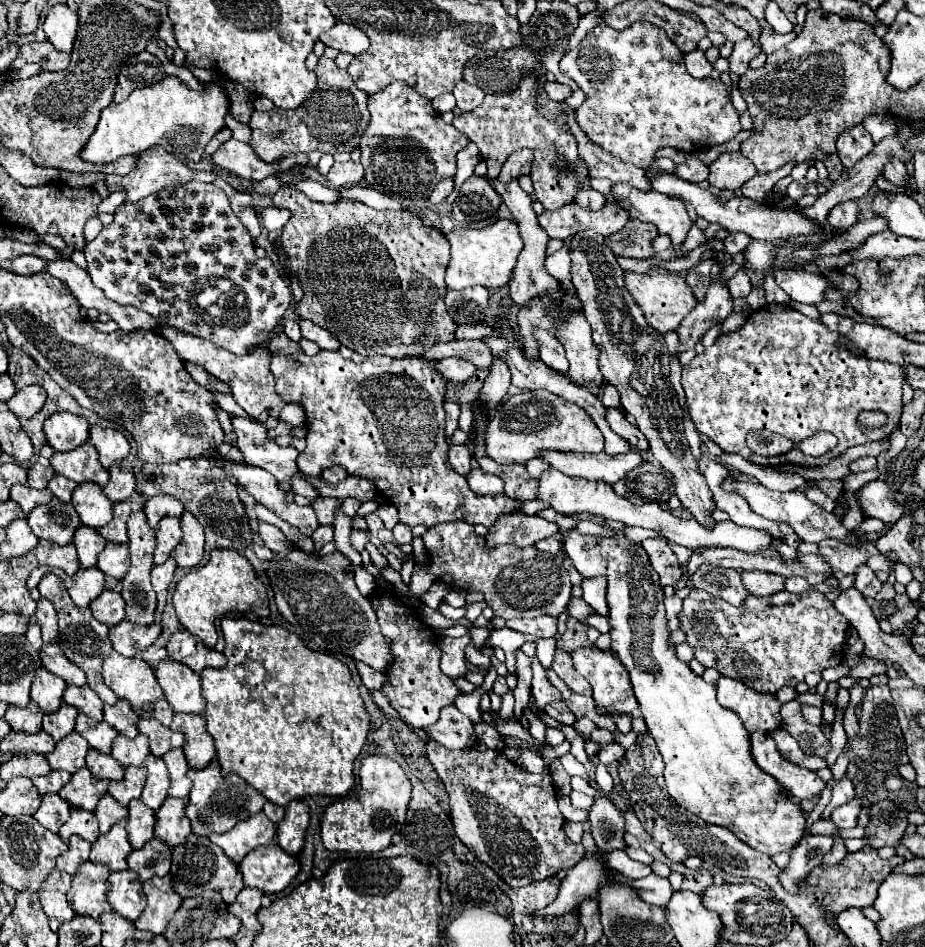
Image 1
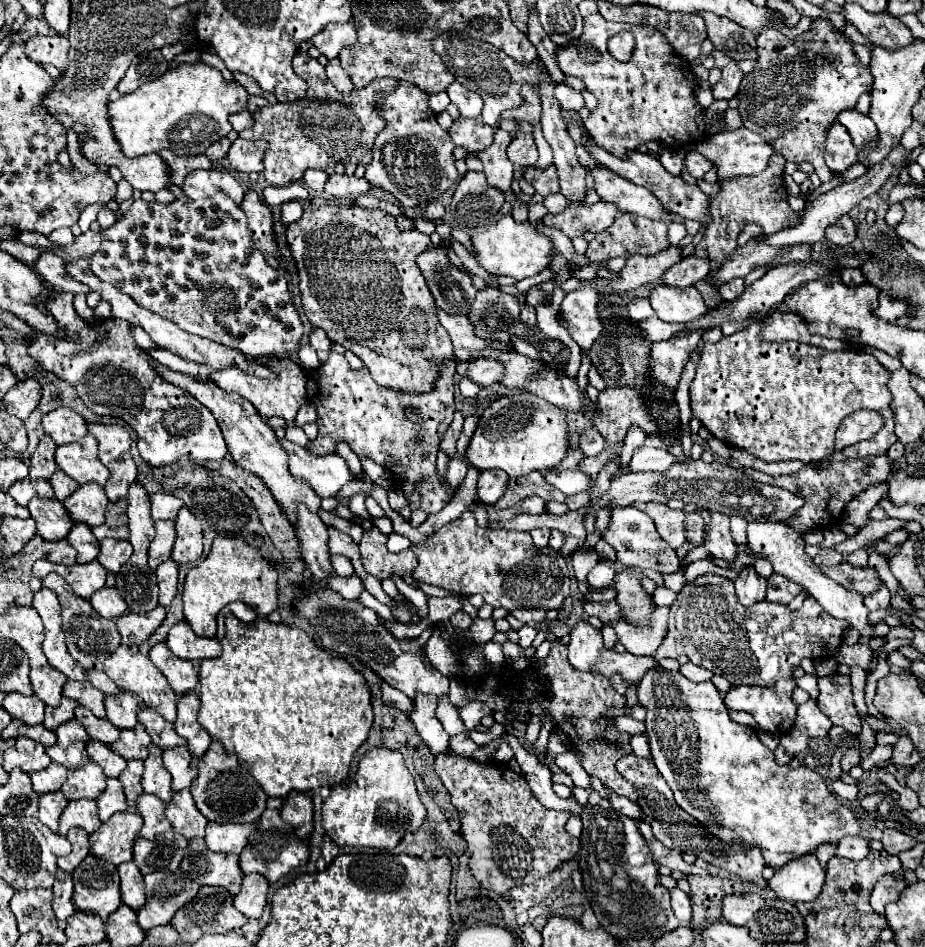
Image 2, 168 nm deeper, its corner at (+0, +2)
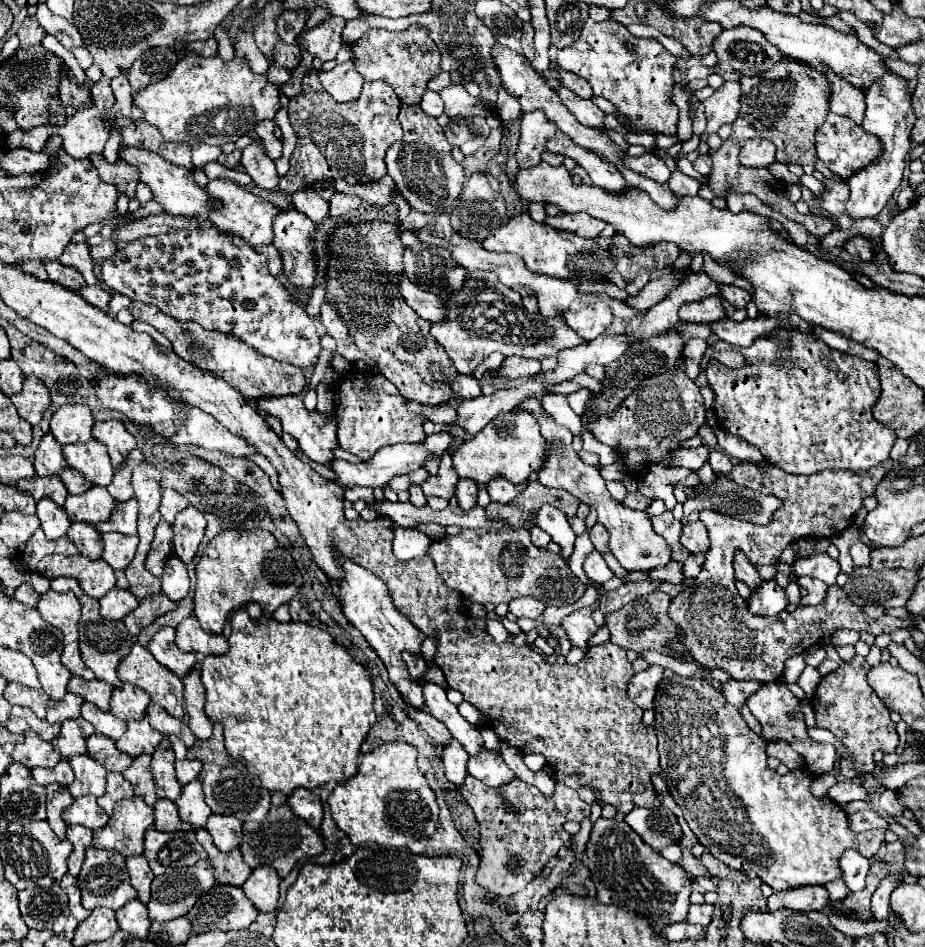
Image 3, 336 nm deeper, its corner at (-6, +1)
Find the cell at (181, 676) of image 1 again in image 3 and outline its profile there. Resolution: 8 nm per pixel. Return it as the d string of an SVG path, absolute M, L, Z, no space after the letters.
M164 627L160 629L148 643L148 651L154 655L158 663L168 667L172 673L176 673L180 679L184 679L198 663L196 653L186 653L178 649L174 643L174 629Z

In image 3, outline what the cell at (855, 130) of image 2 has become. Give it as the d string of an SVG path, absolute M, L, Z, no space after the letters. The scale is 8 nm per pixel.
M826 71L826 77L832 83L832 97L830 97L830 111L836 115L850 117L854 123L862 123L866 103L862 89L854 89L848 81L836 77L832 71Z

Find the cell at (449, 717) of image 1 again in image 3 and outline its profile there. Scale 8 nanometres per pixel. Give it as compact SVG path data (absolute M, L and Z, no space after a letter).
M486 747L482 749L482 753L478 753L478 757L470 757L466 765L468 765L468 773L478 777L488 787L504 785L514 777L514 771L504 763L502 755Z

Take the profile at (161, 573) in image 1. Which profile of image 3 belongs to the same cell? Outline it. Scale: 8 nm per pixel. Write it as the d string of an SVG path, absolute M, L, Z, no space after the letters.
M170 555L162 573L162 593L170 601L180 601L188 595L188 587L190 587L190 579L186 565L178 561L178 557Z

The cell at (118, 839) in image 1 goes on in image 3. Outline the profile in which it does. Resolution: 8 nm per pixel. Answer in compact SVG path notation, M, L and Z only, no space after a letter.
M138 797L122 799L108 825L94 831L94 847L118 851L122 857L142 855L144 833L154 823L154 809Z

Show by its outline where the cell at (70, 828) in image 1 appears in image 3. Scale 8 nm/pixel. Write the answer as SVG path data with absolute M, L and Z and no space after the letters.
M86 795L86 797L80 797L80 799L74 799L74 803L62 813L64 821L68 825L84 825L92 831L96 829L102 829L106 825L106 821L110 819L96 803L96 797L92 795Z

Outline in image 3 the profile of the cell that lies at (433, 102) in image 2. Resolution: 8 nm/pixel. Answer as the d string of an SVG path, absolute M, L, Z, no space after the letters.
M426 91L422 95L422 101L420 101L420 107L426 109L426 113L430 117L440 117L444 113L444 101L442 97L436 93L436 91Z

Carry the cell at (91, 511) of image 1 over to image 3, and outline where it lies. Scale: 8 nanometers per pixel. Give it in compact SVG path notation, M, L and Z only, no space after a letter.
M94 485L90 491L82 495L68 495L64 509L72 523L84 521L84 523L96 525L100 521L110 519L110 513L114 509L114 499L110 497L106 487Z

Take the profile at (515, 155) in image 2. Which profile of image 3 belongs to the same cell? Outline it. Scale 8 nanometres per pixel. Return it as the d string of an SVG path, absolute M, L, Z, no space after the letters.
M532 111L524 113L520 119L520 141L516 147L516 161L520 169L530 169L530 165L538 165L542 161L542 153L546 151L546 141L556 133L554 125L548 123L544 113Z

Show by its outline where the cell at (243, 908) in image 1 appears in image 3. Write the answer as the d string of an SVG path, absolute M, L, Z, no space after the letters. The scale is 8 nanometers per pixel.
M268 865L256 867L248 881L242 885L246 897L258 911L274 911L278 903L278 875Z

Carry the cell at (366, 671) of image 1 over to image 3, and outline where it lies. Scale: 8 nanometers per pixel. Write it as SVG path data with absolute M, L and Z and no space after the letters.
M408 705L408 717L410 717L412 721L416 721L416 723L420 725L420 729L424 729L436 743L446 745L446 743L450 741L448 729L446 729L438 719L434 719L430 713L426 713L426 711L422 711L422 709L414 709L412 705Z

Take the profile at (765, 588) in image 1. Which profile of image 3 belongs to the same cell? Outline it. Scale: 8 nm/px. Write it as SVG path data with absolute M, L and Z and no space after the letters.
M798 577L796 583L808 591L804 597L800 597L800 605L818 605L818 601L824 599L828 589L824 581L818 581L814 577Z

